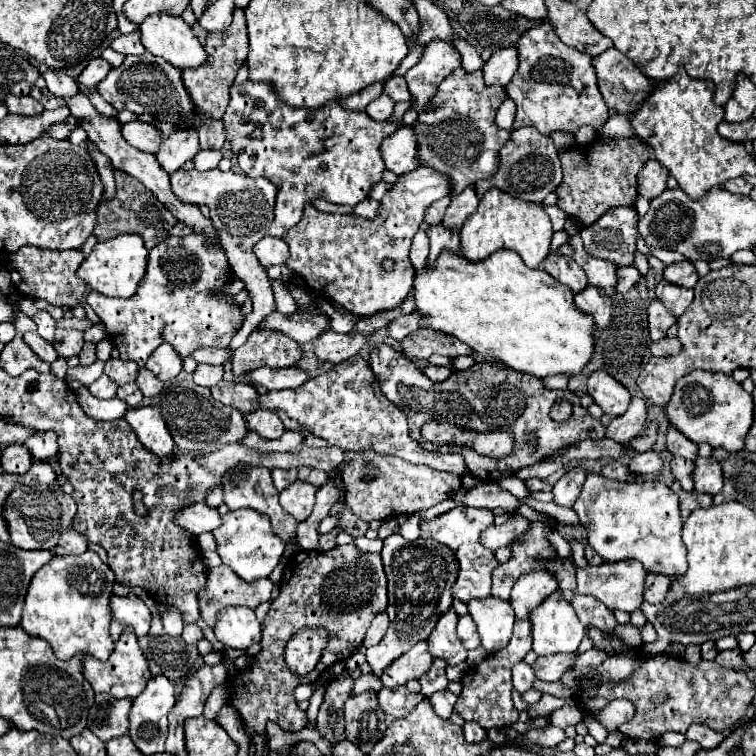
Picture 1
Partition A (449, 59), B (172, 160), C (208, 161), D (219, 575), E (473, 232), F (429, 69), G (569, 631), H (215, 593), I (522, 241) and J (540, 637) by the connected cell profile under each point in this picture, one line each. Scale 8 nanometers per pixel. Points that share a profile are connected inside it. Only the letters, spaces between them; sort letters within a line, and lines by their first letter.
A F
B
C
D H
E I
G J

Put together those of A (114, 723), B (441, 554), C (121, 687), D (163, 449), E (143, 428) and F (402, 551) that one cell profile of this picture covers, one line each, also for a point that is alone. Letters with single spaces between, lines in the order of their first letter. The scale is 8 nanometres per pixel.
A
B F
C
D E

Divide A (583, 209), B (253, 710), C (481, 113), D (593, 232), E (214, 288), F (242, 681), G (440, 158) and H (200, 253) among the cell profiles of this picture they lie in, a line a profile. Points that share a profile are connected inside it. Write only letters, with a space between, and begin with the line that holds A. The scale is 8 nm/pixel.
A
B F
C G
D
E H

